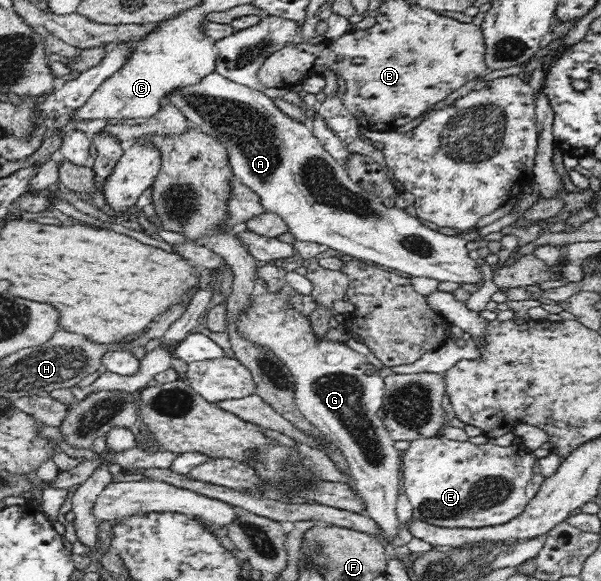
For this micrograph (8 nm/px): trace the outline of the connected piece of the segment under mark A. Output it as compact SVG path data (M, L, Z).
M217 71L204 76L197 84L172 90L165 98L176 106L194 129L217 139L227 149L234 181L248 186L259 195L266 212L277 214L289 226L297 242L323 244L359 261L373 262L375 266L396 270L417 277L433 278L440 282L459 285L483 285L482 272L469 258L467 241L446 236L429 229L421 220L401 208L388 208L377 195L364 191L349 178L340 162L331 156L311 127L297 122L281 112L263 92L237 84Z

